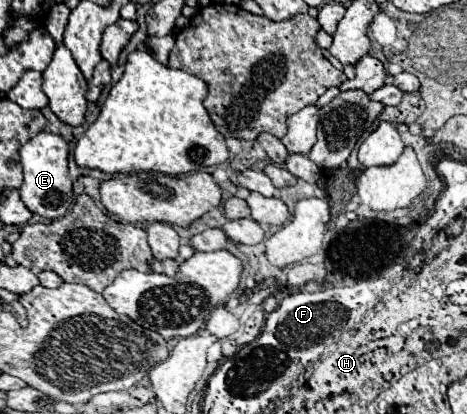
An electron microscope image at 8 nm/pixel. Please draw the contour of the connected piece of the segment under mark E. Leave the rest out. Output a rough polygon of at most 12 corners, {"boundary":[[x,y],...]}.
{"boundary":[[42,131],[22,145],[22,203],[44,219],[74,207],[68,145]]}

